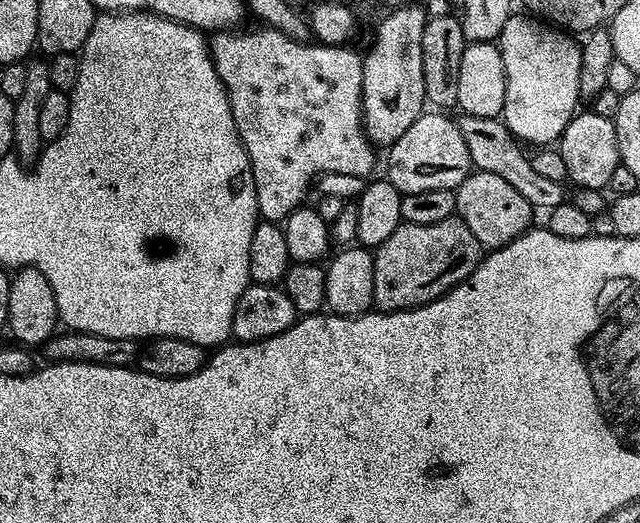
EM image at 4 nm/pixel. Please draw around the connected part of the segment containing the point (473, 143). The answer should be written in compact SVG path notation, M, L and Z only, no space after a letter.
M462 114L458 118L458 123L463 141L467 144L467 151L476 170L498 174L503 178L503 181L510 182L523 197L526 197L534 210L548 211L555 205L567 201L567 193L565 195L564 189L566 186L562 182L539 175L533 169L530 158L526 155L524 157L520 151L522 148L515 142L500 118L483 118Z

